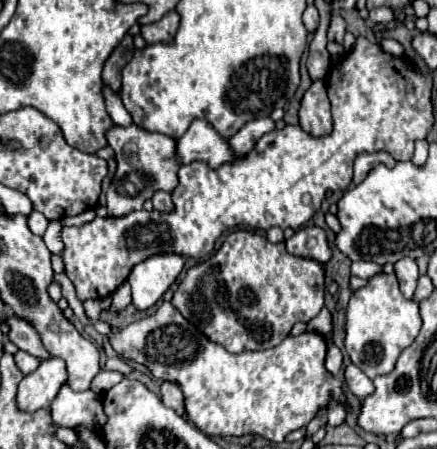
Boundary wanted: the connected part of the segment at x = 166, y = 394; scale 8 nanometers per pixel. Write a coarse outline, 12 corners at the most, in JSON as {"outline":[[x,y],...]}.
{"outline":[[164,381],[161,400],[179,415],[185,412],[184,396],[180,387]]}

